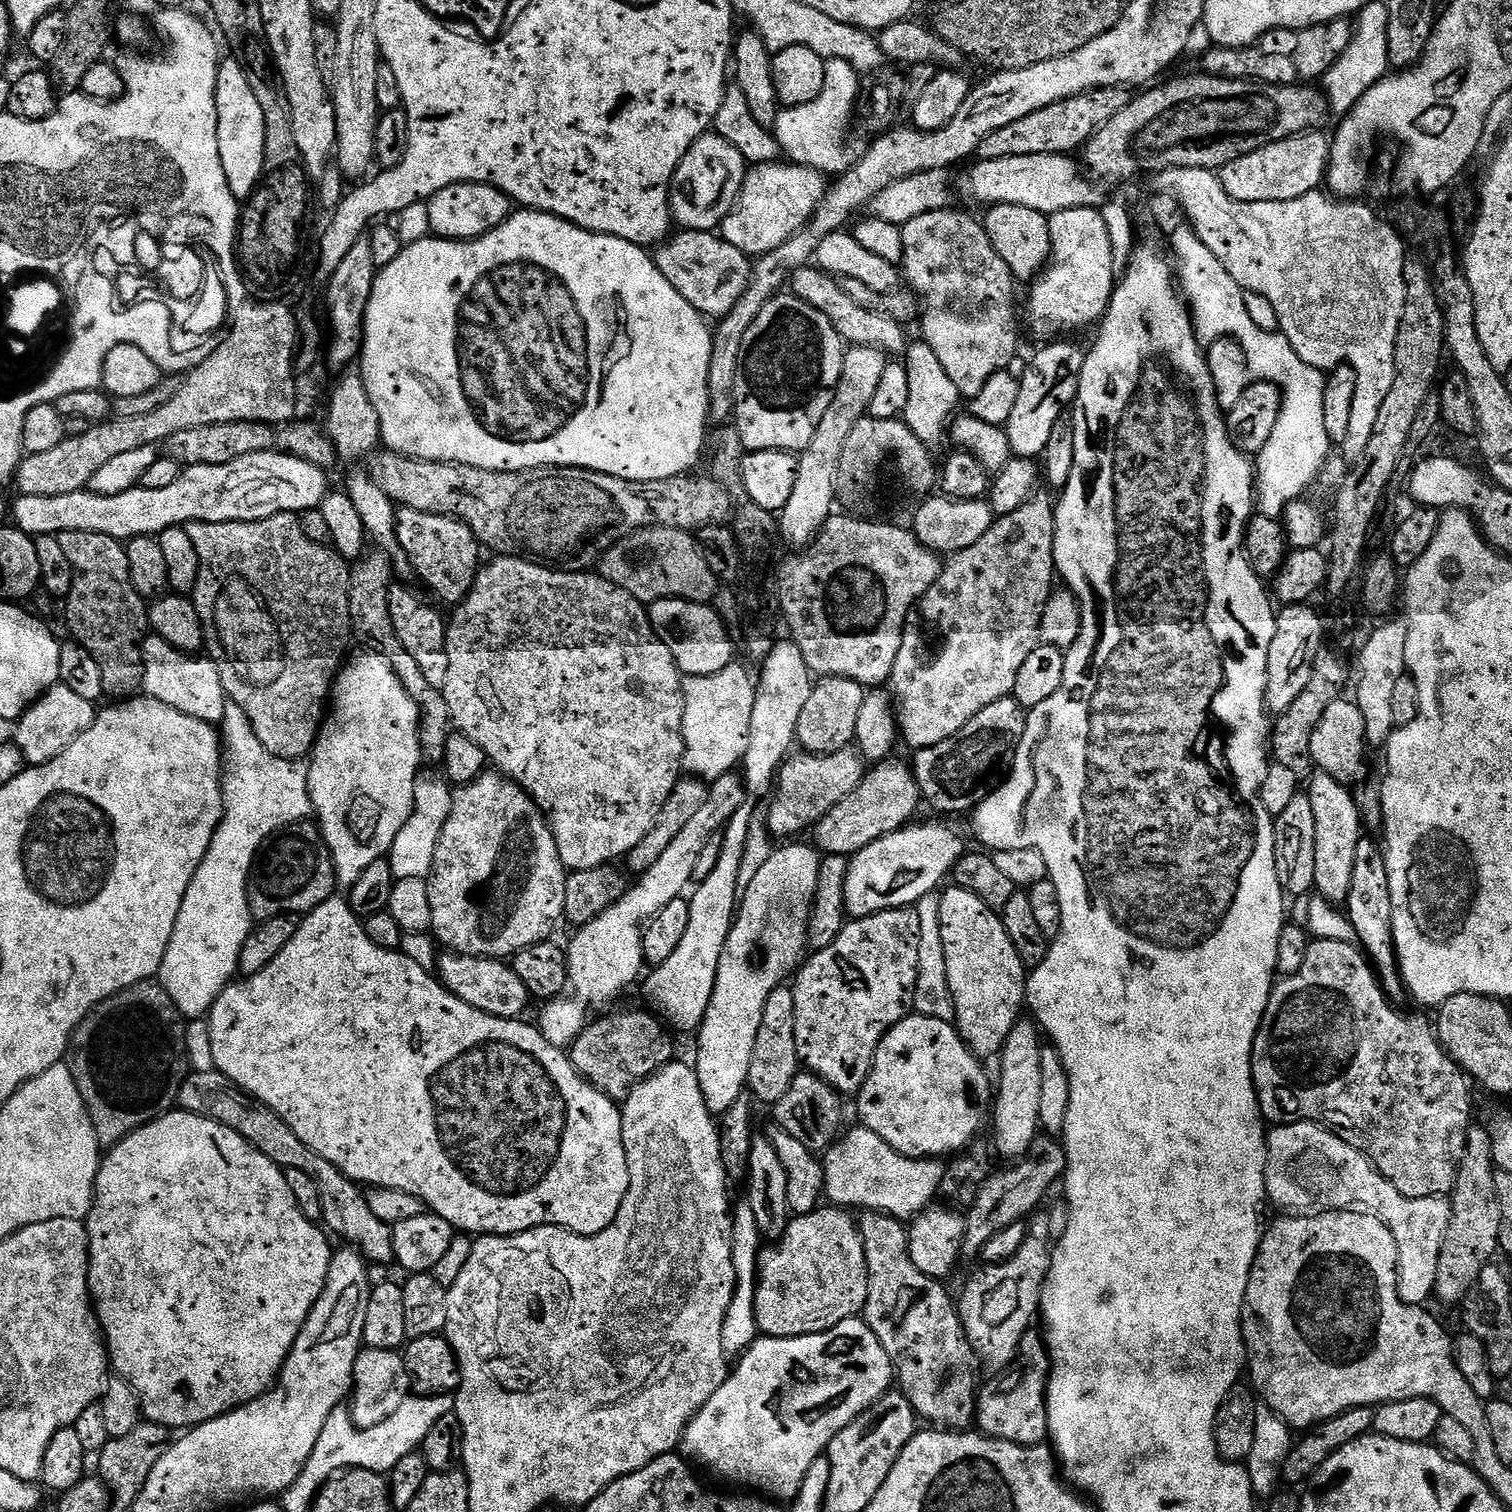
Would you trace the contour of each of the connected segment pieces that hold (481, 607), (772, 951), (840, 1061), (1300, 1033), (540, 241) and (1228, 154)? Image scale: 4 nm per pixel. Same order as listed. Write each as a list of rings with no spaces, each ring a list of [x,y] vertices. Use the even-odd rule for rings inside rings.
[[[500,556],[492,564],[485,564],[481,567],[480,571],[476,573],[476,581],[470,590],[470,594],[461,604],[455,605],[453,612],[456,613],[453,614],[452,620],[450,616],[446,624],[448,630],[448,637],[446,638],[446,658],[450,662],[450,667],[446,670],[446,682],[442,689],[446,698],[448,713],[452,719],[452,728],[457,732],[461,732],[466,738],[470,738],[470,742],[474,742],[474,746],[478,746],[478,750],[484,752],[485,761],[499,775],[513,780],[513,782],[519,784],[531,796],[532,801],[544,813],[549,826],[552,828],[554,842],[558,846],[558,854],[562,858],[565,868],[572,872],[581,872],[582,870],[602,868],[611,865],[613,862],[616,862],[619,856],[620,859],[627,857],[628,852],[634,850],[634,846],[638,846],[638,842],[642,842],[642,838],[646,838],[646,834],[650,834],[650,830],[654,826],[654,822],[658,818],[658,814],[662,810],[666,798],[670,798],[674,786],[682,779],[682,765],[684,763],[684,731],[682,730],[684,686],[682,683],[682,673],[680,667],[674,662],[674,658],[670,654],[668,647],[653,632],[647,607],[641,604],[638,598],[634,598],[634,594],[626,594],[626,590],[614,586],[614,582],[610,582],[607,578],[597,574],[595,571],[558,572],[554,568],[545,568],[542,564],[534,564],[530,560],[519,560],[517,556]]]
[[[788,842],[785,848],[777,847],[770,854],[770,858],[763,864],[762,870],[755,875],[754,882],[750,884],[749,890],[746,891],[746,898],[738,905],[738,911],[732,921],[732,929],[726,938],[726,946],[722,946],[722,958],[718,958],[718,974],[714,978],[714,990],[710,994],[710,1006],[704,1015],[704,1021],[701,1022],[696,1040],[696,1060],[694,1059],[694,1067],[698,1074],[698,1082],[702,1086],[702,1094],[706,1098],[706,1106],[714,1114],[723,1114],[727,1108],[732,1106],[740,1095],[745,1093],[748,1086],[748,1071],[750,1070],[750,1058],[754,1050],[754,1042],[758,1038],[758,1026],[762,1026],[762,1010],[766,1010],[766,998],[770,998],[770,994],[775,988],[781,987],[785,983],[784,980],[793,975],[794,969],[801,963],[802,957],[806,952],[808,943],[808,923],[812,917],[812,904],[816,901],[816,891],[818,890],[818,878],[820,877],[820,861],[821,853],[817,851],[811,843],[796,844],[800,842]],[[756,952],[760,952],[760,960],[752,960],[752,956],[756,956]]]
[[[915,907],[891,908],[889,912],[849,919],[830,946],[821,952],[812,952],[799,965],[794,976],[796,984],[791,985],[794,994],[794,1042],[798,1058],[807,1071],[824,1079],[836,1093],[859,1093],[872,1069],[878,1042],[882,1042],[884,1035],[913,1011],[919,941],[920,923]]]
[[[1313,939],[1306,950],[1306,958],[1302,961],[1302,970],[1298,970],[1298,974],[1293,976],[1283,977],[1273,987],[1260,1029],[1254,1038],[1252,1081],[1256,1087],[1260,1112],[1264,1115],[1265,1121],[1276,1126],[1293,1122],[1323,1124],[1335,1136],[1354,1146],[1354,1150],[1363,1152],[1372,1161],[1373,1166],[1388,1179],[1390,1186],[1394,1186],[1394,1190],[1398,1190],[1398,1194],[1406,1198],[1443,1196],[1451,1193],[1456,1181],[1456,1171],[1460,1165],[1460,1159],[1464,1156],[1464,1148],[1468,1144],[1468,1130],[1473,1123],[1472,1092],[1468,1089],[1470,1080],[1464,1069],[1454,1063],[1452,1057],[1444,1051],[1439,1040],[1436,1039],[1429,1017],[1427,1020],[1424,1016],[1403,1016],[1392,1008],[1395,1008],[1393,1001],[1389,1000],[1373,965],[1355,943]]]
[[[531,210],[513,211],[504,223],[473,240],[429,238],[405,244],[398,258],[394,258],[390,266],[381,268],[376,273],[374,290],[370,294],[370,306],[366,306],[364,349],[360,352],[358,361],[358,371],[364,377],[366,394],[370,394],[370,402],[374,402],[374,410],[378,412],[383,447],[389,452],[397,452],[410,458],[478,466],[482,470],[495,472],[521,472],[527,468],[589,468],[595,472],[627,480],[669,480],[675,476],[691,473],[695,469],[692,467],[699,462],[700,455],[704,452],[704,439],[707,438],[708,426],[710,427],[707,378],[710,375],[713,329],[710,326],[708,328],[709,321],[701,316],[698,310],[694,310],[694,306],[690,306],[690,302],[686,302],[686,298],[682,298],[682,294],[678,294],[678,290],[674,290],[670,282],[666,282],[662,270],[658,270],[655,259],[644,252],[647,251],[641,245],[631,244],[617,236],[600,236],[597,232],[580,228],[576,224],[571,224],[569,220],[563,220],[549,212]]]
[[[1199,75],[1180,76],[1177,80],[1165,79],[1136,94],[1141,96],[1133,95],[1126,107],[1118,110],[1118,114],[1114,114],[1114,118],[1102,125],[1084,145],[1083,167],[1087,175],[1108,185],[1124,184],[1143,172],[1155,174],[1167,168],[1219,170],[1234,162],[1234,158],[1242,158],[1267,144],[1299,136],[1302,132],[1323,129],[1324,119],[1330,116],[1328,98],[1316,86],[1261,84],[1259,80],[1231,80]]]

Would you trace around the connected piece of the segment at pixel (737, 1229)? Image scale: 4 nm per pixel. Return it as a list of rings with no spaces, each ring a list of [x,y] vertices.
[[[740,1202],[740,1205],[735,1205],[732,1218],[732,1253],[734,1254],[736,1289],[730,1298],[730,1310],[726,1310],[726,1322],[722,1322],[722,1350],[728,1358],[743,1356],[761,1335],[756,1321],[756,1278],[761,1251],[762,1237],[758,1224],[754,1222],[754,1214],[751,1213],[747,1202]]]

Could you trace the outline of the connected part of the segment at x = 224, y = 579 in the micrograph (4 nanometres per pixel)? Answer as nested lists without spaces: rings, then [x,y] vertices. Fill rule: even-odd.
[[[283,512],[277,516],[262,518],[254,522],[242,522],[241,520],[229,524],[194,522],[187,525],[187,530],[190,534],[190,542],[194,542],[194,550],[198,550],[200,559],[198,582],[190,593],[190,599],[196,605],[198,618],[202,622],[207,659],[212,660],[214,666],[218,668],[218,678],[222,678],[225,696],[244,711],[258,742],[262,742],[262,746],[266,746],[270,754],[287,760],[304,760],[315,746],[316,737],[320,735],[320,726],[324,723],[326,715],[326,705],[332,695],[332,682],[349,651],[347,650],[348,643],[351,645],[354,640],[350,622],[350,594],[348,593],[349,561],[343,560],[331,547],[323,548],[310,542],[310,538],[302,534],[299,515],[291,512]]]

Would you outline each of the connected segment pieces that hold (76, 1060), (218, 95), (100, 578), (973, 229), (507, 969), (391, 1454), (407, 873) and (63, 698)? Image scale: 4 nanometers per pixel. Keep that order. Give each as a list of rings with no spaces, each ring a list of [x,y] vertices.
[[[144,980],[97,1004],[76,1027],[76,1033],[68,1043],[66,1063],[82,1094],[84,1105],[88,1107],[90,1122],[101,1149],[112,1148],[134,1130],[177,1107],[178,1090],[182,1090],[182,1082],[190,1071],[184,1037],[185,1023],[163,986],[152,980]]]
[[[235,57],[226,58],[215,71],[214,100],[215,113],[218,114],[219,161],[222,162],[222,170],[232,196],[244,202],[256,191],[265,175],[268,121],[264,119],[262,109],[255,100],[254,90],[250,89],[244,67]]]
[[[70,530],[56,537],[58,546],[62,546],[66,558],[70,558],[73,570],[72,589],[68,592],[68,628],[72,631],[71,639],[80,644],[98,662],[98,670],[102,670],[102,686],[104,696],[116,702],[132,698],[141,691],[144,682],[144,638],[148,628],[148,614],[144,597],[134,590],[134,582],[130,582],[130,562],[127,547],[121,541],[110,538],[106,534],[85,534],[83,530]]]
[[[955,207],[939,208],[926,214],[918,214],[918,218],[910,218],[900,230],[904,259],[902,276],[907,287],[922,298],[923,309],[919,317],[919,335],[928,343],[930,350],[940,360],[946,370],[946,378],[954,378],[961,393],[974,397],[980,385],[994,374],[1005,371],[1009,367],[1008,359],[1012,356],[1012,339],[1016,336],[1016,308],[1012,303],[1016,300],[1018,281],[1013,276],[1010,266],[1002,262],[998,250],[990,243],[983,223],[964,212],[955,212]]]
[[[445,951],[444,957],[434,967],[441,984],[454,993],[462,1002],[474,1006],[491,1016],[515,1020],[523,1017],[530,997],[522,978],[512,969],[511,963],[503,959],[490,960],[487,956],[460,956],[457,952]]]
[[[412,1394],[402,1402],[402,1406],[398,1406],[398,1410],[394,1410],[390,1418],[386,1418],[386,1422],[373,1428],[358,1428],[347,1407],[335,1408],[330,1418],[326,1420],[326,1426],[322,1428],[320,1435],[318,1461],[320,1460],[321,1481],[327,1482],[341,1470],[354,1468],[391,1474],[394,1466],[402,1462],[402,1458],[406,1458],[423,1445],[426,1434],[430,1434],[438,1418],[453,1415],[455,1407],[456,1398],[452,1394],[447,1396]]]
[[[424,774],[417,779],[414,790],[414,810],[410,814],[406,826],[402,826],[402,830],[398,830],[398,838],[394,838],[394,846],[386,857],[394,870],[396,880],[402,878],[427,880],[432,874],[434,854],[438,850],[440,835],[446,826],[446,818],[450,814],[454,795],[453,789],[439,775],[437,776]]]
[[[57,682],[15,721],[14,743],[23,754],[25,765],[45,764],[62,754],[62,750],[66,750],[74,738],[82,735],[95,722],[97,711],[95,703],[86,701],[81,695],[74,694],[64,684]]]

